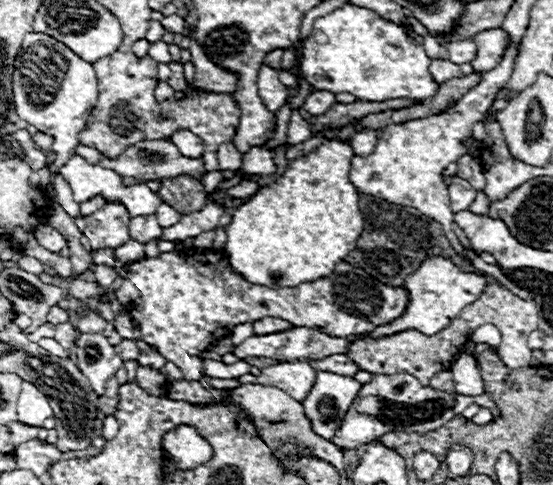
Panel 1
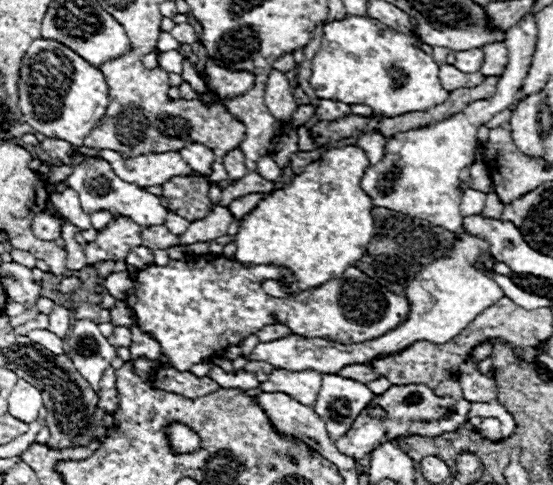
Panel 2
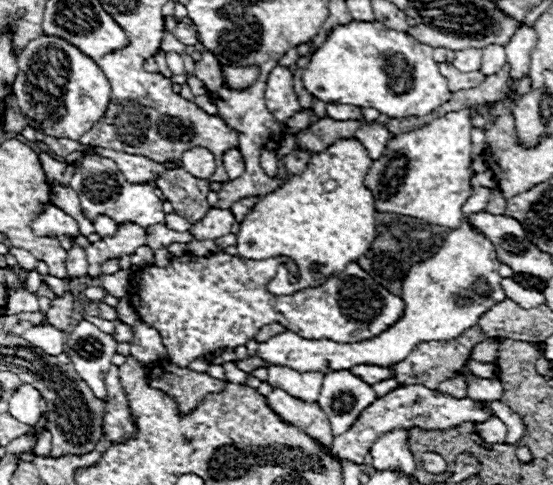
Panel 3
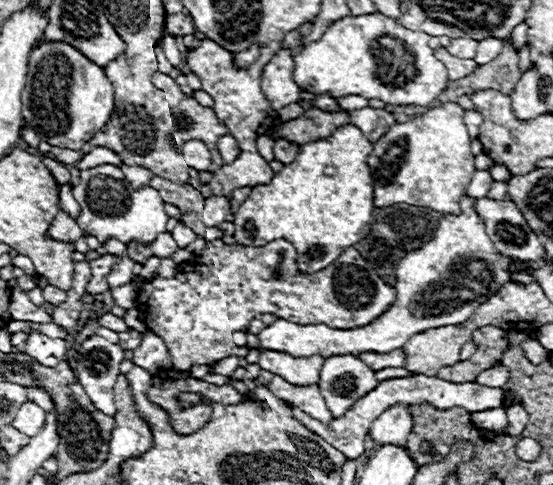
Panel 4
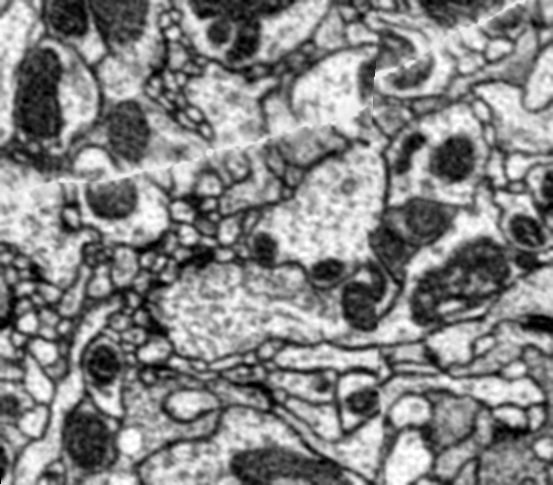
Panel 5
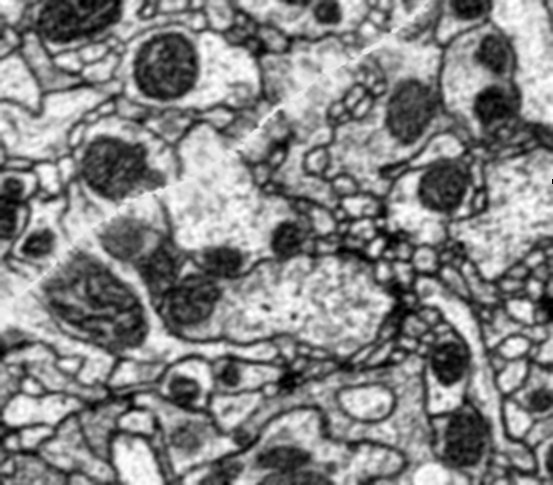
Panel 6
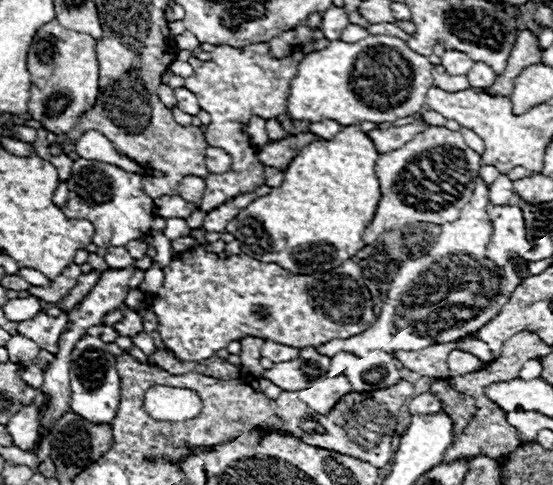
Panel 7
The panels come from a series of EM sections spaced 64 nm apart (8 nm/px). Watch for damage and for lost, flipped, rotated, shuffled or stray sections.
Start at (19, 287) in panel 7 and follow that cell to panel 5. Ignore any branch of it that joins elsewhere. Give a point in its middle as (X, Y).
(52, 295)

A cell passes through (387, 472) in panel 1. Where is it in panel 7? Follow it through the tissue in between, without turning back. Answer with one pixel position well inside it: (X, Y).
(425, 405)

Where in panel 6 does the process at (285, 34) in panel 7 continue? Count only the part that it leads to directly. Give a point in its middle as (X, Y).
(269, 40)

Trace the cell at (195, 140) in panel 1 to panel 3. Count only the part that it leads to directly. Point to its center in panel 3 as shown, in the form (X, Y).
(200, 162)

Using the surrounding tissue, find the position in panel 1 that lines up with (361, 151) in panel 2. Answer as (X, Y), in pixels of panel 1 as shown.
(353, 143)

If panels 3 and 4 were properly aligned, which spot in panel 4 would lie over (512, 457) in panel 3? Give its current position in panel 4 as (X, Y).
(508, 446)

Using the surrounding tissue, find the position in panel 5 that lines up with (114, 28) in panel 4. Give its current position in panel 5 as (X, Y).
(102, 32)

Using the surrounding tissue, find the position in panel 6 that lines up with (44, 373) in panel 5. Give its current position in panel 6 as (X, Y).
(509, 368)

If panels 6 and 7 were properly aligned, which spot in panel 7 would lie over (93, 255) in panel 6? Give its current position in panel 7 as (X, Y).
(443, 257)

